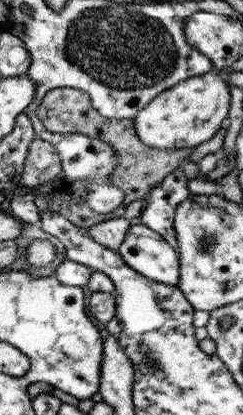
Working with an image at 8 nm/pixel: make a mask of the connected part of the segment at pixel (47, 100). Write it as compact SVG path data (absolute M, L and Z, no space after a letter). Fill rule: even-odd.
M57 88L48 91L37 108L37 115L49 131L61 134L83 134L93 139L100 139L101 141L108 143L115 150L118 162L116 163L114 172L110 175L110 184L118 187L121 191L124 191L125 194L122 206L119 208L119 212L125 210L132 201L137 199L146 201L149 197L150 189L153 186L158 186L160 181L167 174L170 174L174 169L180 167L182 161L184 159L188 159L194 152L194 148L158 150L142 144L142 141L138 139L132 120L109 119L108 117L101 115L92 106L87 94L81 90L73 88Z

